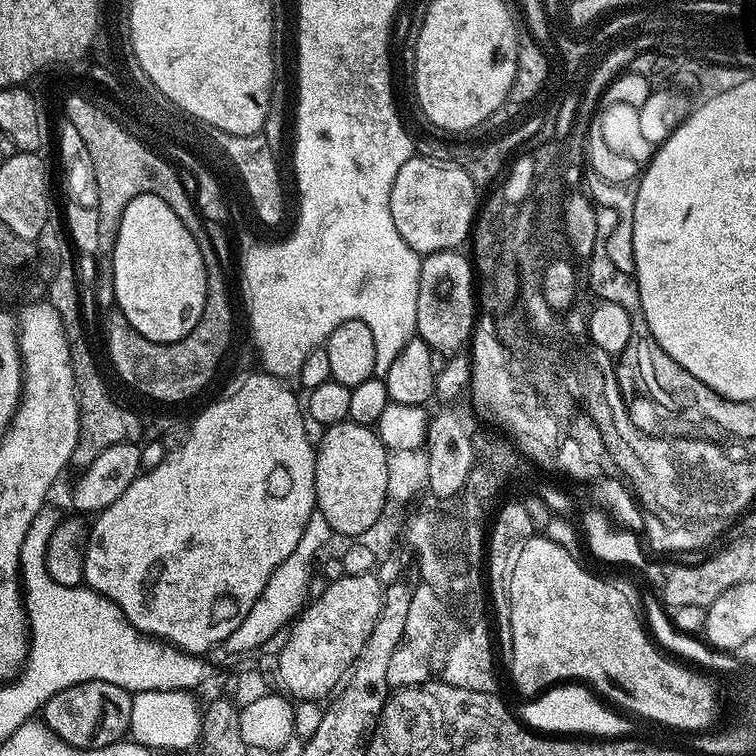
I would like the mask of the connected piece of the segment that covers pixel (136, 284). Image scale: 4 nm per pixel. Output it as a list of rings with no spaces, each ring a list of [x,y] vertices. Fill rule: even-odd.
[[[138,194],[138,198],[131,200],[122,214],[117,242],[111,254],[115,307],[146,339],[156,343],[178,342],[190,334],[202,318],[208,297],[208,275],[196,238],[197,233],[190,231],[182,218],[178,218],[178,214],[174,214],[174,210],[170,210],[170,206],[154,194]]]

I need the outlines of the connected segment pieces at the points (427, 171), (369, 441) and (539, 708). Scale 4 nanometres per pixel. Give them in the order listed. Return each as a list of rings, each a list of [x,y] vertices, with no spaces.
[[[418,155],[398,170],[398,178],[394,178],[394,186],[390,190],[390,218],[394,218],[394,226],[398,226],[398,234],[414,251],[421,254],[430,252],[447,252],[461,247],[464,239],[469,239],[473,231],[474,221],[478,211],[476,200],[478,187],[471,180],[464,167],[457,164],[444,164],[436,159],[432,165],[421,163]]]
[[[344,420],[323,429],[316,450],[316,507],[330,522],[333,533],[360,538],[383,513],[387,496],[387,458],[389,449],[367,424]]]
[[[582,684],[555,685],[527,702],[531,704],[532,712],[528,712],[528,716],[520,716],[521,721],[533,731],[542,734],[619,739],[627,737],[631,733],[628,720],[630,718],[604,703],[589,687]]]

